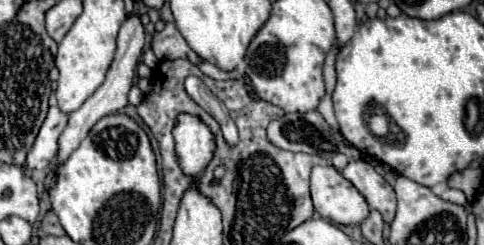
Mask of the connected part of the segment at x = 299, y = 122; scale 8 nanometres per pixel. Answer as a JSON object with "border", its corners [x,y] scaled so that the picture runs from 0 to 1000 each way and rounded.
{"border":[[[657,445],[649,453],[636,453],[636,461],[591,461],[583,469],[579,486],[570,494],[558,494],[554,527],[554,567],[579,600],[579,608],[591,608],[591,616],[603,616],[603,624],[636,624],[636,633],[657,633],[674,657],[682,657],[694,624],[715,624],[719,641],[736,649],[740,641],[740,616],[736,608],[715,608],[707,559],[698,543],[690,543],[678,502],[669,494],[669,478],[661,469]]]}

